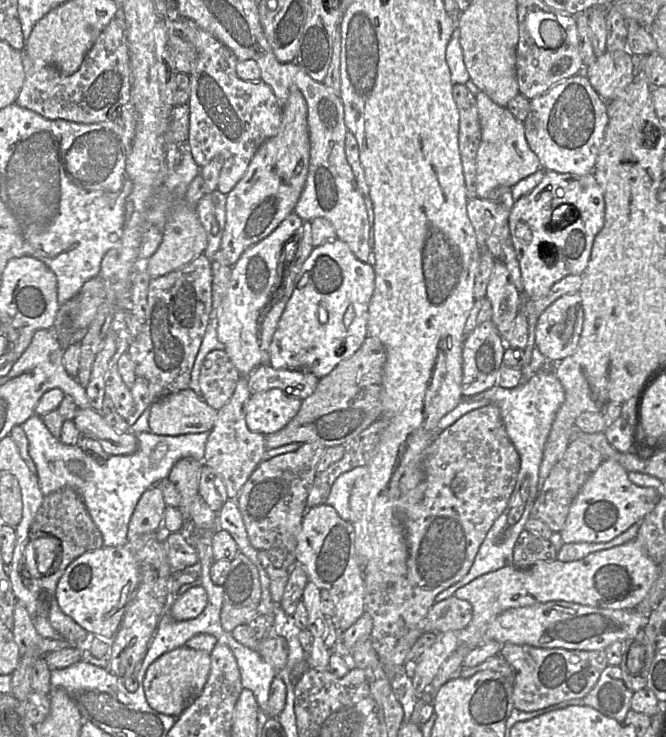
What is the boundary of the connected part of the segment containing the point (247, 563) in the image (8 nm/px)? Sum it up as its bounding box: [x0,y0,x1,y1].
[221,552,261,631]

